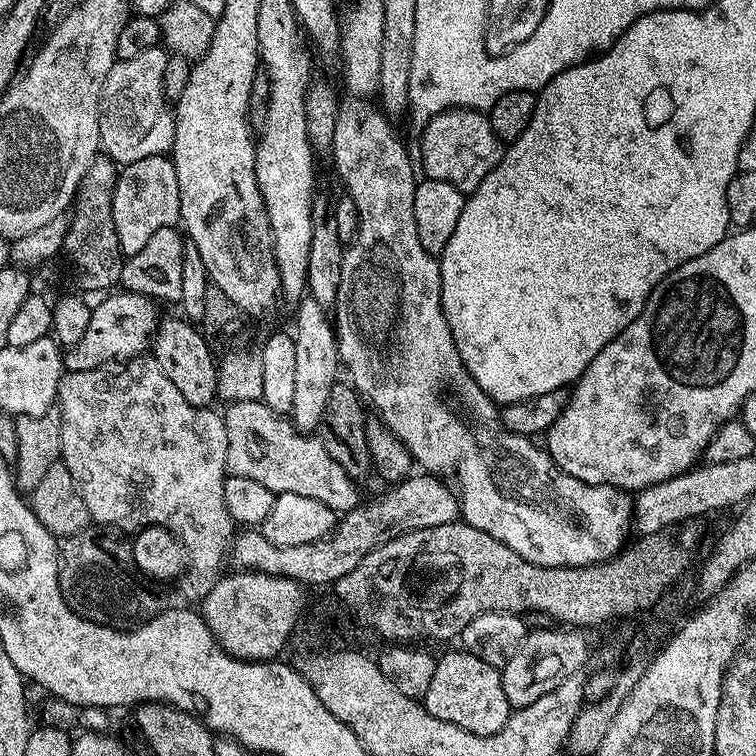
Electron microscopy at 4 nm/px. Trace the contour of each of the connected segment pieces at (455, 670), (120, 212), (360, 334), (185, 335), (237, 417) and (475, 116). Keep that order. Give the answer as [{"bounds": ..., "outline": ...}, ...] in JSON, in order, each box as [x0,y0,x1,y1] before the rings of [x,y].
[{"bounds":[422,651,510,734],"outline":[[[455,651],[437,659],[430,687],[422,698],[424,709],[434,714],[434,718],[442,718],[442,722],[462,726],[462,730],[470,734],[498,734],[510,715],[506,690],[502,690],[501,669],[490,666],[490,662],[482,662],[482,658],[474,658],[469,652]]]},{"bounds":[112,156,179,257],"outline":[[[168,156],[138,158],[138,162],[123,165],[116,174],[112,210],[118,246],[125,257],[138,254],[156,231],[179,225],[178,174],[174,174],[172,159]]]},{"bounds":[330,98,634,568],"outline":[[[347,98],[348,100],[341,99],[339,101],[337,110],[336,110],[336,126],[334,128],[334,138],[332,139],[332,146],[330,149],[330,155],[332,155],[332,160],[336,163],[336,172],[340,175],[340,180],[344,183],[343,191],[346,195],[352,199],[354,202],[354,206],[358,210],[358,230],[356,231],[356,237],[352,239],[352,243],[347,245],[344,249],[344,261],[342,262],[342,279],[338,282],[338,298],[336,299],[334,305],[334,327],[336,329],[336,345],[338,346],[338,354],[340,355],[340,362],[343,368],[343,371],[346,373],[348,371],[347,379],[350,381],[352,388],[355,389],[357,395],[360,396],[360,399],[363,401],[365,405],[369,409],[372,408],[374,411],[377,412],[379,423],[383,424],[385,428],[389,428],[395,436],[399,438],[402,442],[402,446],[406,446],[406,450],[412,456],[413,461],[417,465],[420,464],[425,473],[428,474],[445,474],[444,472],[448,472],[452,468],[452,444],[460,444],[460,457],[456,460],[456,480],[460,483],[460,488],[458,487],[458,499],[460,502],[460,516],[462,517],[463,523],[469,524],[470,526],[474,526],[478,530],[482,530],[486,534],[490,534],[494,538],[498,538],[498,542],[502,542],[506,546],[510,546],[510,550],[514,550],[514,554],[522,554],[522,558],[526,558],[526,562],[534,562],[538,566],[550,566],[551,568],[584,568],[587,564],[600,564],[604,560],[611,560],[613,556],[617,555],[625,547],[626,541],[624,539],[628,536],[628,528],[629,532],[630,529],[633,527],[634,524],[634,500],[629,493],[619,489],[619,488],[611,488],[610,486],[606,486],[605,484],[587,484],[586,482],[582,482],[578,478],[574,478],[570,474],[566,474],[563,472],[558,465],[553,462],[547,454],[547,451],[543,447],[540,448],[536,445],[536,442],[533,442],[527,436],[520,436],[517,432],[507,432],[504,429],[504,425],[501,424],[500,418],[498,415],[498,405],[495,400],[491,400],[487,394],[482,390],[482,386],[478,386],[478,382],[474,382],[474,378],[471,374],[466,370],[466,366],[462,362],[462,358],[460,357],[460,351],[458,350],[458,346],[454,342],[454,338],[452,337],[452,331],[450,330],[450,326],[446,322],[446,314],[444,313],[444,307],[442,306],[442,286],[440,285],[440,262],[437,257],[431,256],[429,252],[426,250],[422,250],[422,242],[418,242],[418,226],[414,226],[414,190],[416,189],[418,183],[418,168],[414,161],[408,157],[408,148],[406,144],[403,144],[402,141],[399,140],[398,137],[392,133],[392,126],[394,126],[393,121],[389,119],[384,113],[381,111],[379,107],[373,106],[371,108],[371,103],[365,102],[363,99],[360,98]]]},{"bounds":[150,319,218,408],"outline":[[[187,319],[164,320],[156,325],[156,335],[150,345],[151,359],[158,362],[162,374],[174,382],[175,388],[195,408],[207,408],[217,399],[216,378],[218,375],[217,357],[212,357],[209,341],[199,327],[193,326]]]},{"bounds":[222,399,362,514],"outline":[[[262,399],[233,400],[225,408],[228,409],[223,409],[222,415],[226,426],[226,462],[231,475],[254,478],[254,482],[277,494],[298,494],[303,498],[312,498],[337,514],[354,510],[362,502],[362,495],[356,489],[357,481],[330,458],[322,440],[315,435],[299,432],[287,415],[276,413]]]},{"bounds":[418,108,505,194],"outline":[[[449,108],[446,112],[439,112],[433,120],[423,125],[421,132],[424,133],[418,141],[420,149],[418,164],[423,175],[430,180],[450,182],[450,186],[465,194],[471,194],[482,182],[482,178],[486,178],[486,174],[490,174],[490,170],[494,170],[496,163],[504,157],[505,145],[494,134],[487,115],[475,108]]]}]

